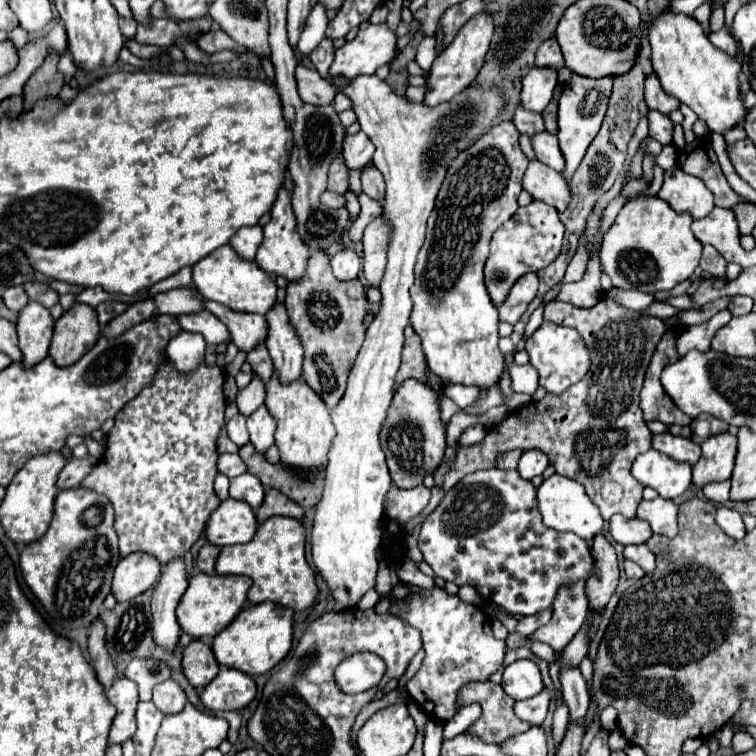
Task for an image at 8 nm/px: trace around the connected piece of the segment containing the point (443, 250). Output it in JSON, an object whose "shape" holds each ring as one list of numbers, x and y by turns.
{"shape":[[501,121,493,125,489,133,485,133,465,153,457,155,437,195,437,205,427,225,427,239,419,251,415,265,415,285,411,287,411,327,421,337,429,371,441,377,443,383,473,385,481,391,491,391,505,371,503,353,497,347,499,315,497,307,489,301,487,289,483,285,483,265,489,255,491,235,517,211,517,197,523,191,521,181,527,165,529,161,519,147,517,127,513,125,513,121]]}

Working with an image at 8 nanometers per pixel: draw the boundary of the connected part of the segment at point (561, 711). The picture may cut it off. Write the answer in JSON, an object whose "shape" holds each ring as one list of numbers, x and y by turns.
{"shape":[[563,703,561,707,557,707,557,709,555,709,555,715,553,715,553,739,555,739,555,749,559,749,561,739,565,737,567,725,569,725,569,717,567,717,565,703]]}

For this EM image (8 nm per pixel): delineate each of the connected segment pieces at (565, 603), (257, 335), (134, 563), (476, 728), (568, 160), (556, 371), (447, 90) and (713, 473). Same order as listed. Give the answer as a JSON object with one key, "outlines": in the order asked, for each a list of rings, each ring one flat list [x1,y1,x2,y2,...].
{"outlines":[[[577,581,577,585,571,585,569,589,561,589,561,593,557,593,557,601,553,603,553,619,549,625,531,633,529,643,547,643,557,653,569,645,569,641,581,629,587,613,587,597,583,585,583,581]],[[205,301,205,307,229,327,231,339,239,347,239,351,251,353,255,347,265,343,265,339,269,335,265,317,249,315,249,313,233,313,231,309,217,305,215,301]],[[133,553,133,557,123,557,115,569,111,593,121,601,129,601,145,593,161,575,161,565,145,553]],[[477,681,463,685,457,695,457,705,461,709,471,703,481,705,483,717,477,719,467,731,477,735,485,743,501,745,505,739,529,729,527,721,517,719,513,711,515,701,503,693,501,685,495,685,491,681]],[[573,73,569,83,563,87,563,93,561,93,561,99,559,99,559,141,563,137,561,151,563,151,563,157,565,157,565,179,567,181,571,179,573,171,581,163,589,143,599,133,599,127,601,127,601,121,605,117,607,103,609,103,609,97,611,97,613,79,615,77,611,77,611,75,591,79,591,77,581,77,581,75]],[[541,325,531,339,525,345,531,365,539,369,539,385,553,395,559,395,567,391,573,383,577,383,589,369,589,351,585,349,585,343,577,337,575,329,565,329,559,325]],[[483,11,483,13,477,13,475,17,471,17,457,33,457,37,453,39,453,43,433,61,433,67,431,67,431,75,427,79,427,83,431,85,431,91,425,95,425,103,427,105,437,105,441,101,449,101,453,95,461,93,461,89,465,89,469,83,473,83,473,79,477,77,483,61,485,61,485,55,489,53,489,45,491,45,491,39,493,39,493,13,491,11]],[[717,433,701,443,701,459,693,465,693,483,703,487,711,481,725,481,735,467,737,437,731,433]]]}

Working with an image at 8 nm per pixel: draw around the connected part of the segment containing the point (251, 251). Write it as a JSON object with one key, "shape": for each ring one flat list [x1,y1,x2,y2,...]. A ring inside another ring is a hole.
{"shape":[[251,225,251,227,245,227,245,229,239,229,231,241,229,241,229,247,241,257,241,259,247,259,247,261,253,261,255,255,257,255,257,249,263,241,263,231,261,231,261,225]]}

